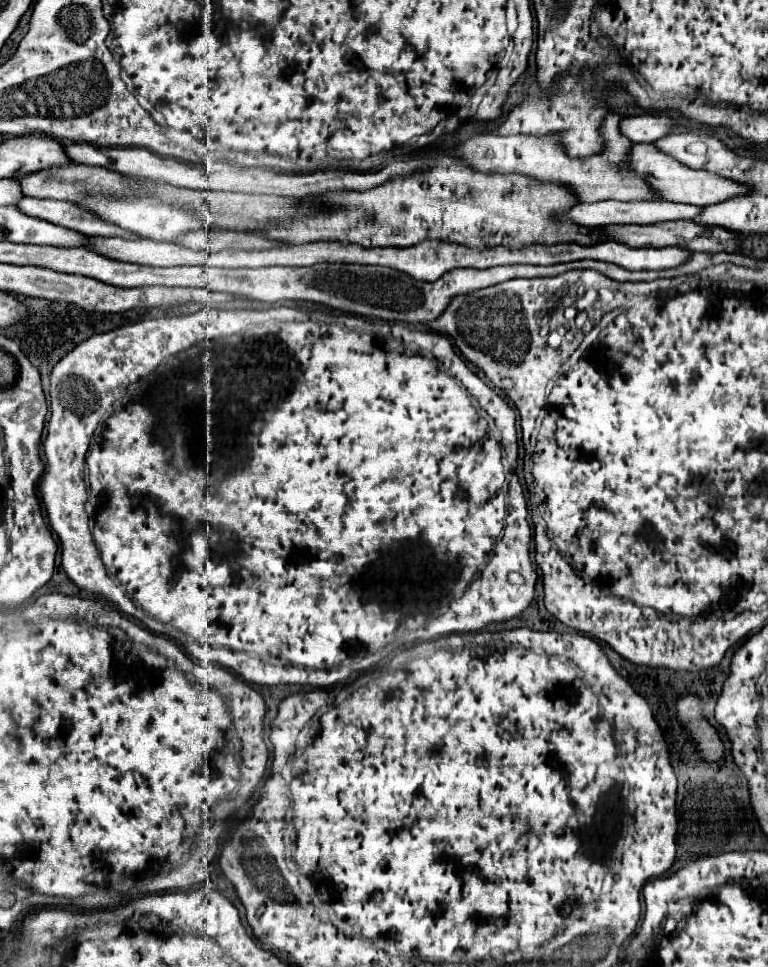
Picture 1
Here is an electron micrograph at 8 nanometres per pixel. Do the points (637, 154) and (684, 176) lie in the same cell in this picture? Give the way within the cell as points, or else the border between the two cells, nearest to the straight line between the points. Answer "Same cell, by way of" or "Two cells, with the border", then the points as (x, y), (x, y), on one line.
Same cell, by way of (660, 169)

